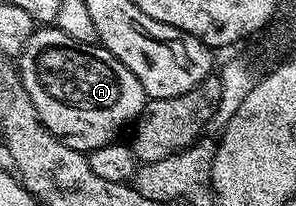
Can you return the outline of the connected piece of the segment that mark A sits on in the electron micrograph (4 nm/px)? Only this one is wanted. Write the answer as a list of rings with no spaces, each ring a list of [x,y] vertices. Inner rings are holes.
[[[55,25],[37,26],[18,57],[18,70],[44,128],[75,151],[87,153],[113,142],[120,127],[127,128],[146,102],[138,77],[114,53],[96,43],[74,41]]]

